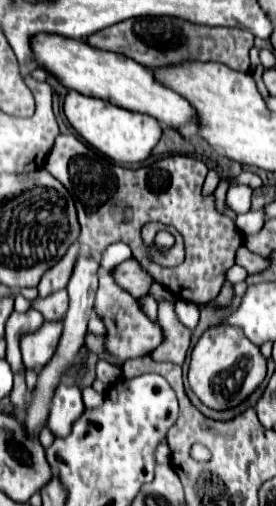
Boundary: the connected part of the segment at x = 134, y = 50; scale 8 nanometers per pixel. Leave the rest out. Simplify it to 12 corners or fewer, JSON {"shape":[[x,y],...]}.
{"shape":[[168,16],[130,18],[86,42],[166,66],[222,62],[248,72],[248,30]]}

